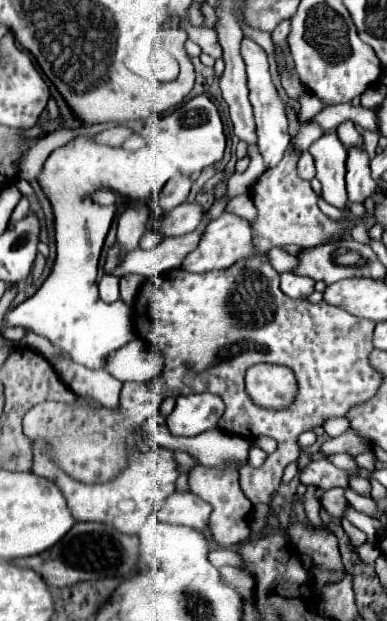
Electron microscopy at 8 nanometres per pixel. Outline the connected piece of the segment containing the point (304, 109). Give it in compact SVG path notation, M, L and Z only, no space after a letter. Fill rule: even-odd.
M306 93L302 99L300 99L300 111L298 111L298 123L306 123L310 121L318 111L324 109L324 103L320 99L316 99L316 95L310 95Z

